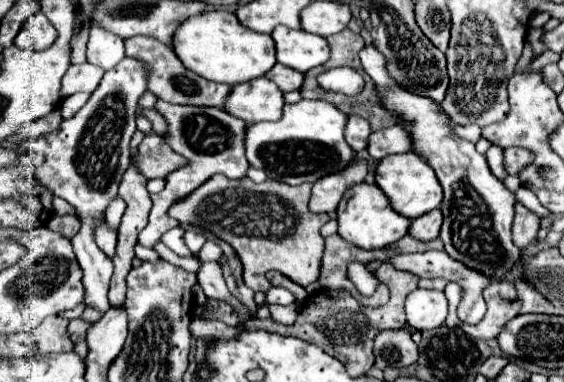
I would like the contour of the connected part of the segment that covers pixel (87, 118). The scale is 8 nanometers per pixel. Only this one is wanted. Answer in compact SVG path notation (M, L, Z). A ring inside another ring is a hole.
M123 58L113 70L105 72L101 84L91 94L87 104L69 120L63 120L59 130L49 136L35 140L23 140L17 148L19 162L31 166L33 174L49 192L65 198L77 212L81 220L79 232L71 238L73 252L83 270L83 288L85 288L85 306L91 306L99 312L105 312L111 304L107 300L109 280L113 272L111 258L107 258L95 244L97 222L105 218L109 202L117 196L123 172L131 166L129 140L135 128L135 110L139 96L147 90L145 70L137 60Z

